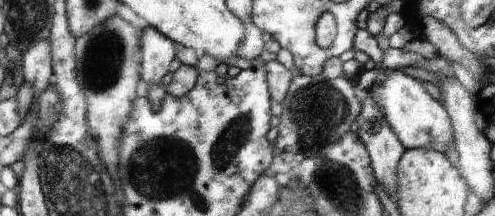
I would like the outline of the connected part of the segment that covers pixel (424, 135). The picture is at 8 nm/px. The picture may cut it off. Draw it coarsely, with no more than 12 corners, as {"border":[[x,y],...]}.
{"border":[[380,72],[369,96],[406,149],[453,146],[448,111],[422,78]]}

